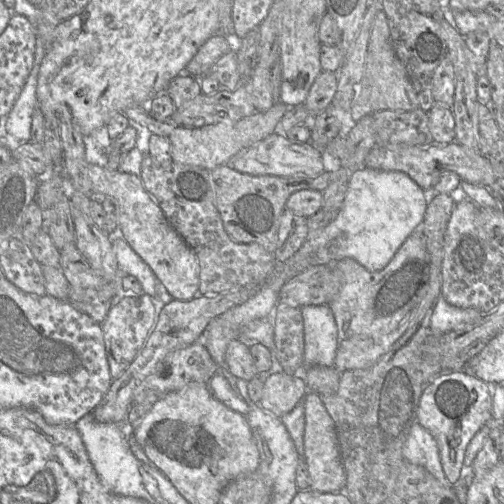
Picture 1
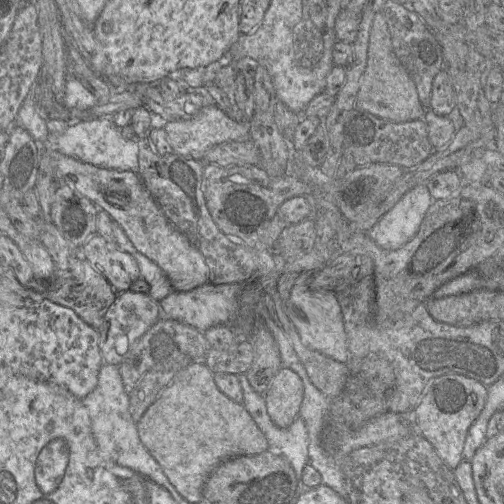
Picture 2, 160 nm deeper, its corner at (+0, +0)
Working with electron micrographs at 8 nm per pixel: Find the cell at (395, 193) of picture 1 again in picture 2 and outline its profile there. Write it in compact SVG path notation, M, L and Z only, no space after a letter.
M426 184L412 188L372 227L369 237L384 250L405 246L417 234L434 201Z

